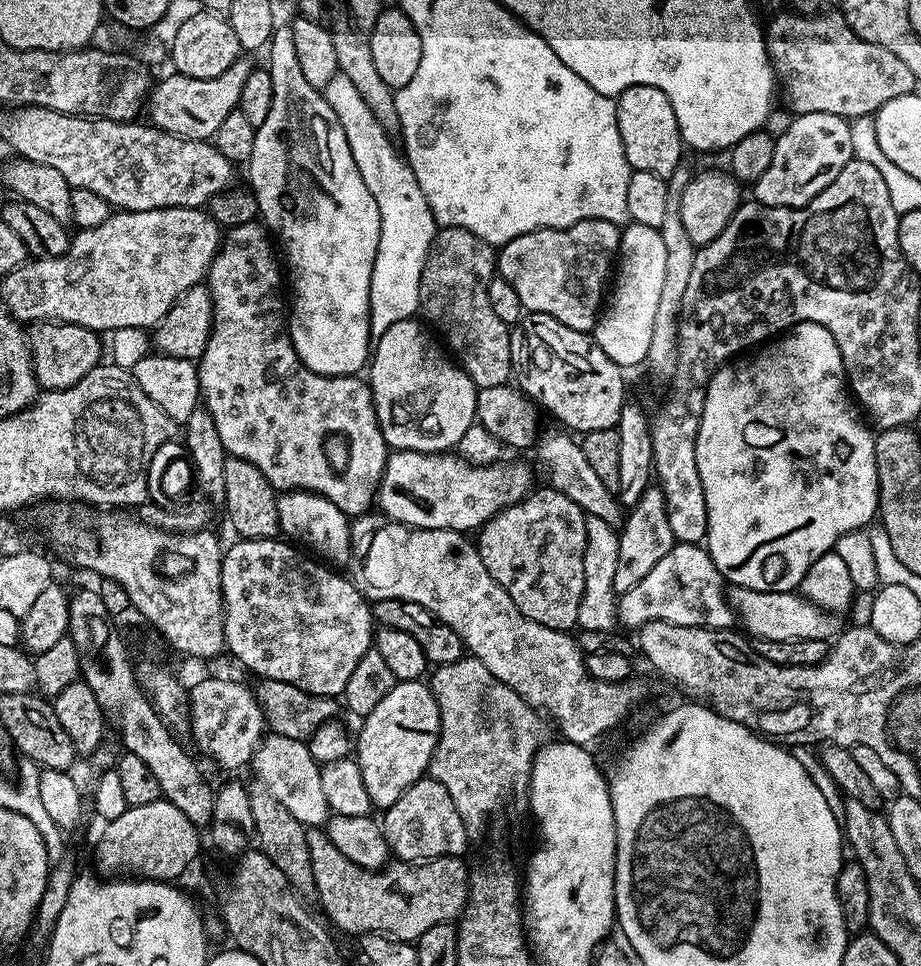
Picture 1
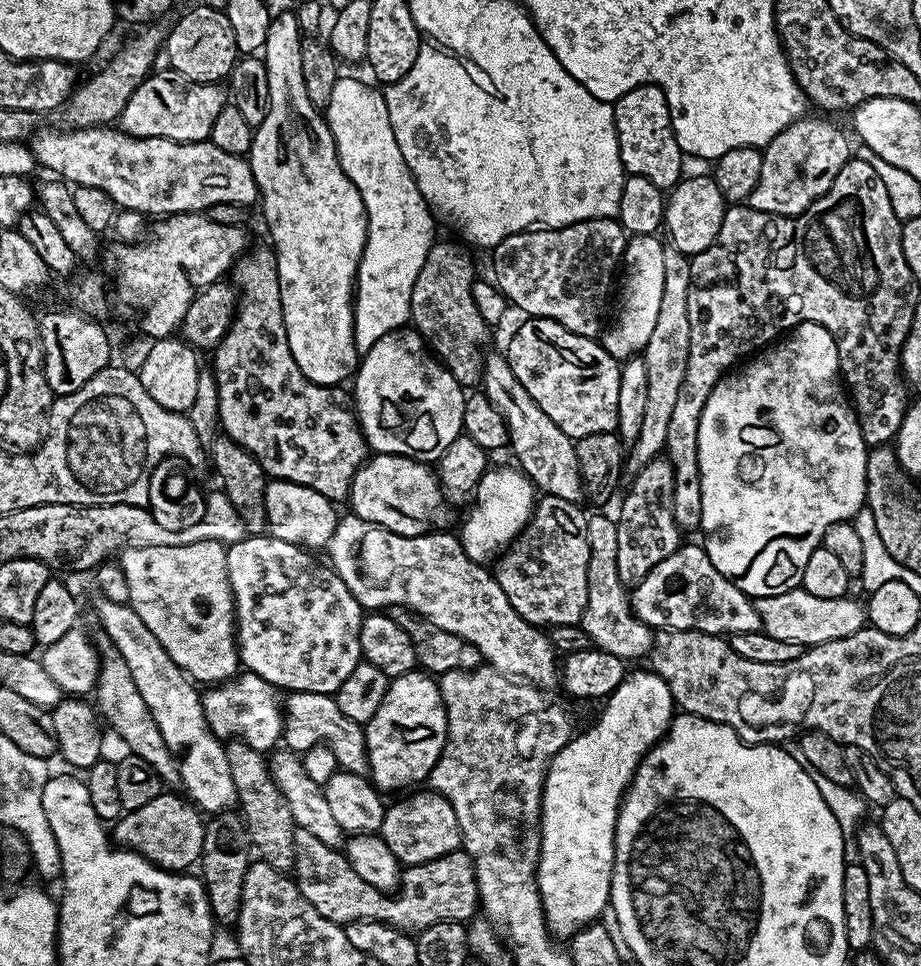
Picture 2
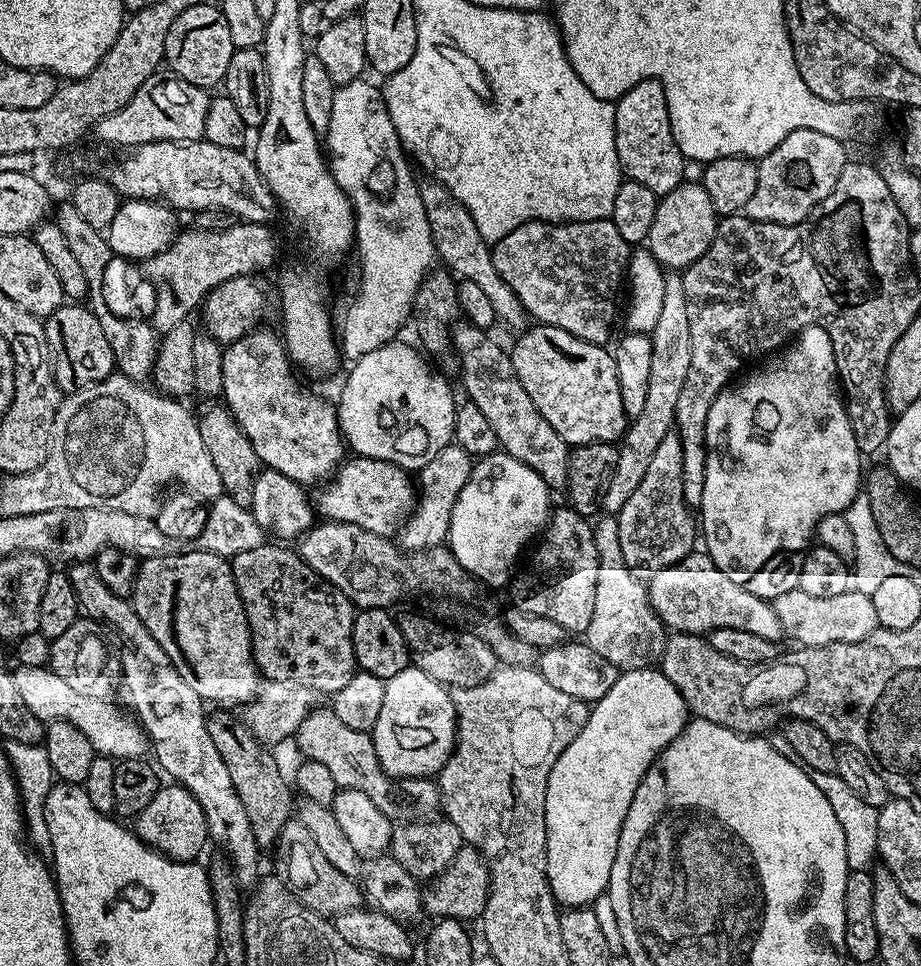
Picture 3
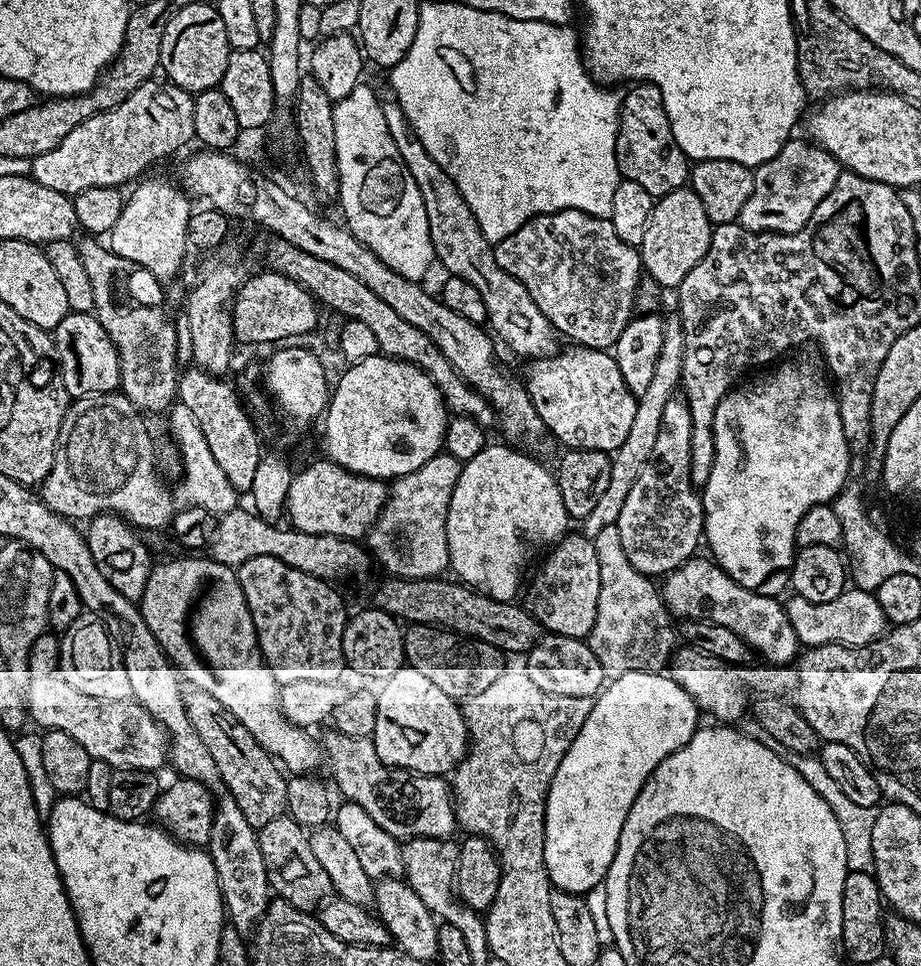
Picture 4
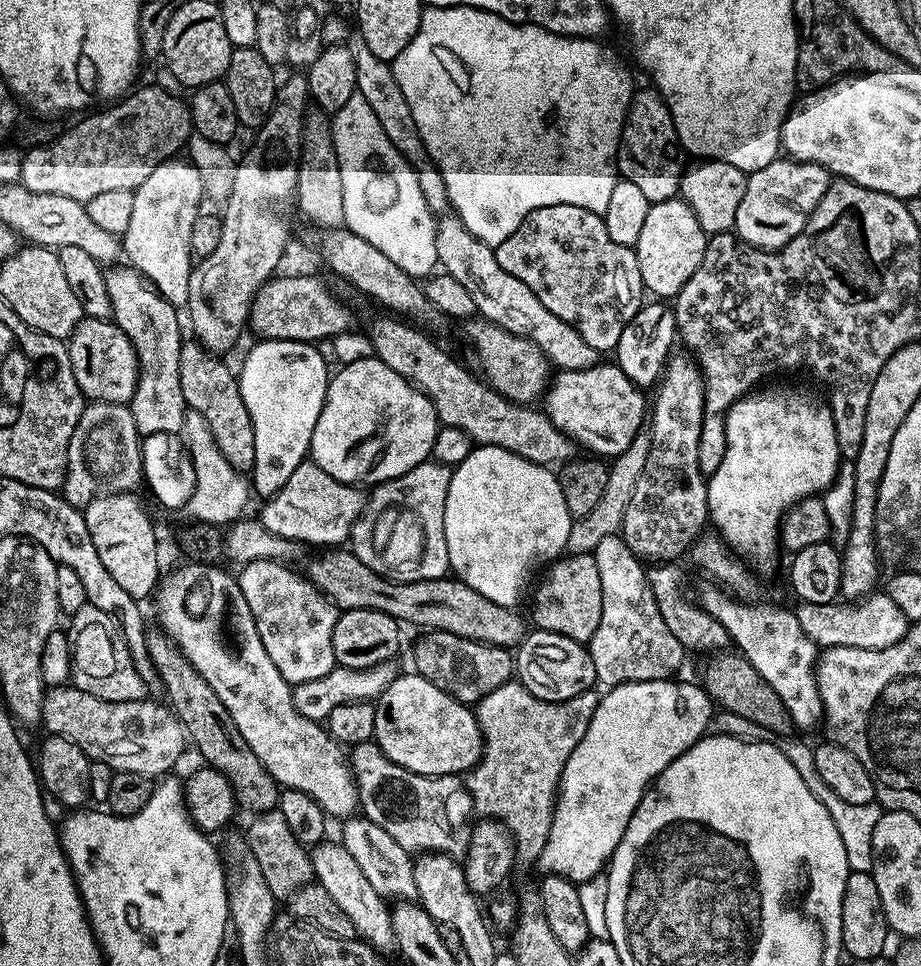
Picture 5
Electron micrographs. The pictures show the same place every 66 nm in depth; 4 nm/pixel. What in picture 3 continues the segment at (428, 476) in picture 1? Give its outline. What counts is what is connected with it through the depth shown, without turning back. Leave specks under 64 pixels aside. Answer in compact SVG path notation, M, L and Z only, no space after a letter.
M356 456L350 460L341 463L331 479L319 489L320 497L315 497L314 500L319 515L325 521L336 520L340 524L362 526L362 530L391 537L401 527L406 514L411 513L414 507L413 477L411 480L408 477L411 475L405 469L390 462L365 456Z

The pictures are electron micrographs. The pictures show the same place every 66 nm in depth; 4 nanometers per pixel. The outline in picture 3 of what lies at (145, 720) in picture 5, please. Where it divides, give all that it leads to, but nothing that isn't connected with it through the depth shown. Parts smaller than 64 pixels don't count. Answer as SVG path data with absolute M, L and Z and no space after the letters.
M48 666L17 667L12 672L12 681L18 690L18 695L22 697L22 702L26 702L26 706L35 716L45 722L65 720L78 726L78 730L82 730L82 734L90 738L93 753L111 756L116 762L138 760L149 755L148 733L140 725L140 721L135 715L127 711L124 713L118 705L112 704L111 699L103 700L102 698L90 698L87 694L78 694L63 678L58 678L58 674L54 674Z

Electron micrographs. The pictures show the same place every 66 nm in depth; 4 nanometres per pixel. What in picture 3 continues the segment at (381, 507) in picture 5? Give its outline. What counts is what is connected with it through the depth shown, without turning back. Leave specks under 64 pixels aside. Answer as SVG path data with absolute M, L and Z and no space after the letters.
M453 442L438 454L434 454L434 458L430 458L430 462L426 462L426 466L419 469L418 499L398 532L398 537L400 536L398 544L401 549L409 553L423 552L430 548L441 547L447 541L454 502L458 502L458 494L462 494L462 486L466 486L470 478L473 463L474 457L466 454L466 450L462 450Z

